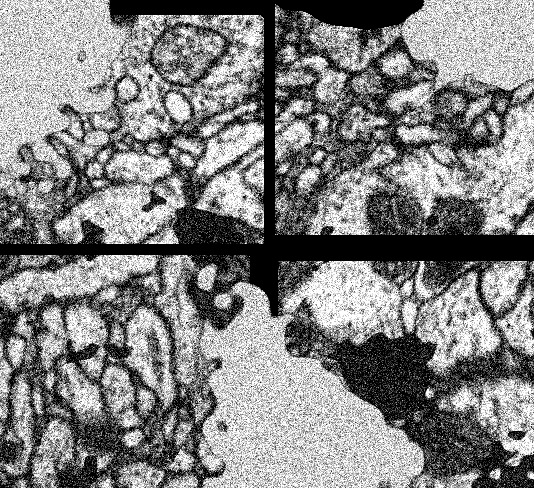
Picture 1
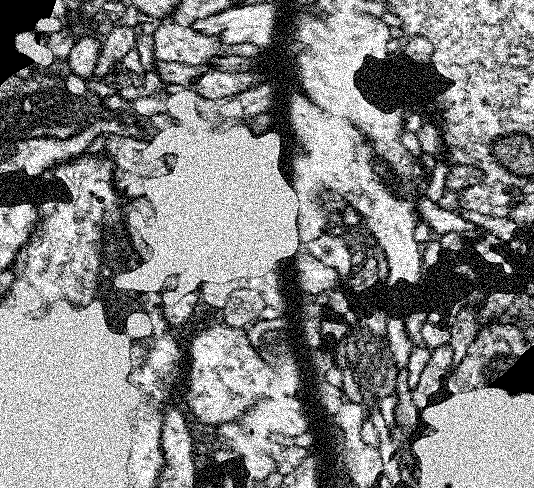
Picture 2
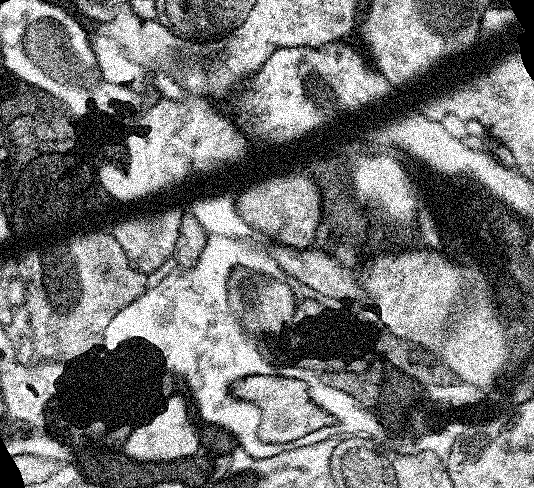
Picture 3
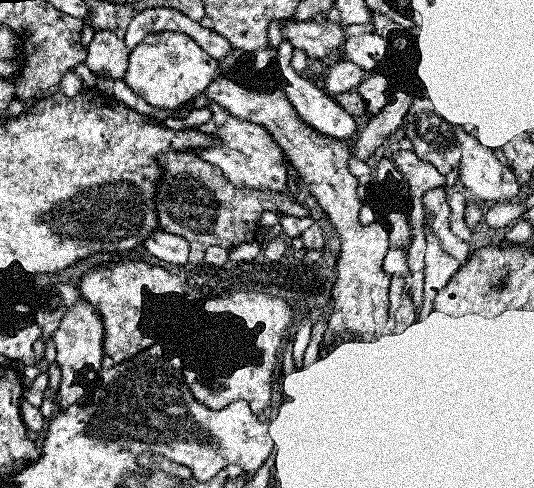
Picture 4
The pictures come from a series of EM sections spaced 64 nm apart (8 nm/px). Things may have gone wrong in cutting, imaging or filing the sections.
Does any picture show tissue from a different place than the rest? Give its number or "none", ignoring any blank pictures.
3

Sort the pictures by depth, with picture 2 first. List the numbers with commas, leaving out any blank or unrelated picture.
2, 1, 4

